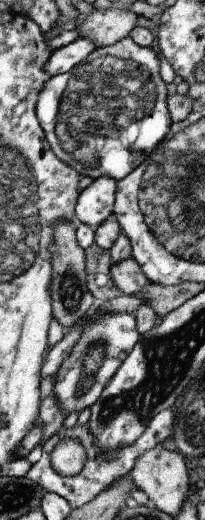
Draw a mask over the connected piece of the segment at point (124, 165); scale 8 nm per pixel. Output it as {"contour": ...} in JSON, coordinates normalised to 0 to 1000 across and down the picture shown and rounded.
{"contour":[[[624,69],[541,88],[507,88],[468,92],[429,110],[390,119],[371,129],[356,129],[341,137],[278,146],[234,150],[195,179],[176,196],[171,215],[195,238],[195,244],[215,250],[220,265],[254,285],[263,298],[298,306],[312,313],[327,313],[341,321],[356,321],[390,338],[420,342],[468,344],[498,335],[551,340],[566,348],[605,344],[644,327],[659,327],[673,319],[717,312],[737,294],[756,290],[766,279],[800,267],[810,267],[820,254],[829,252],[844,233],[834,231],[829,215],[815,208],[810,160],[780,146],[780,115],[771,106],[732,88],[693,90]]]}

